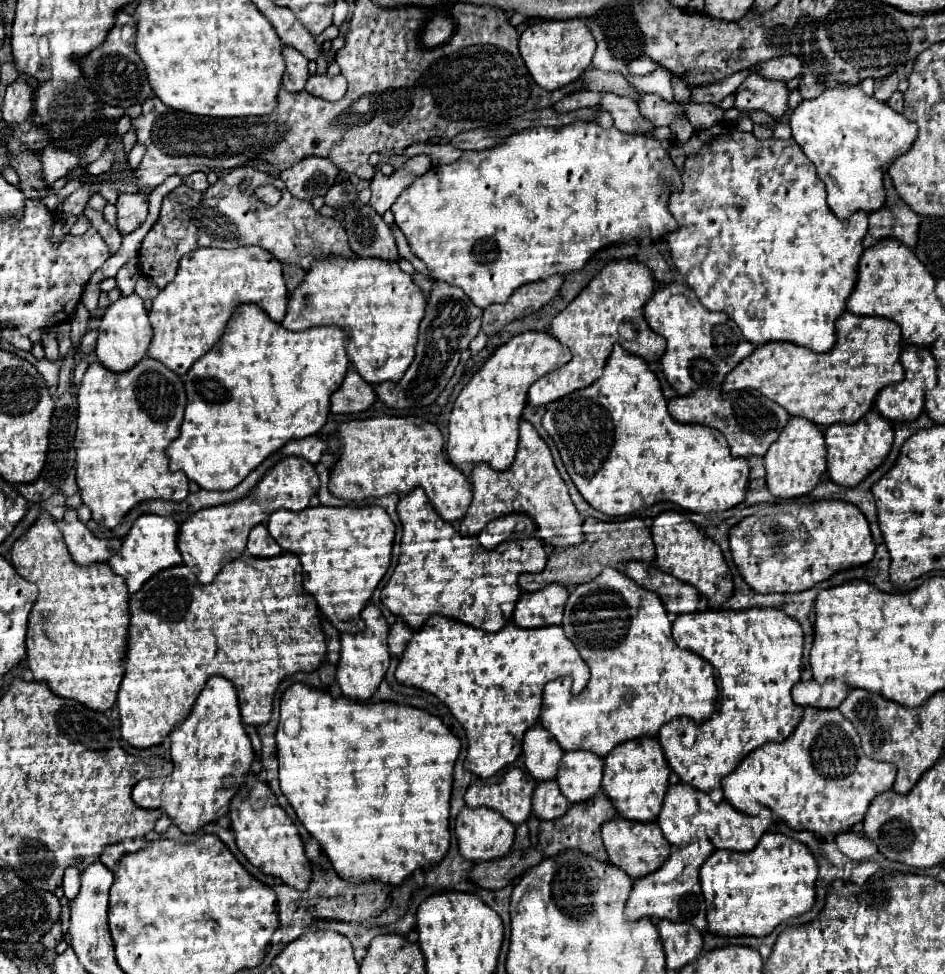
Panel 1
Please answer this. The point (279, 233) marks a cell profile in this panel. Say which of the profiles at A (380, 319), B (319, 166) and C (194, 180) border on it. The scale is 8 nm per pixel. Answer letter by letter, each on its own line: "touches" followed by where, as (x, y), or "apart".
A: touches (327, 256)
B: touches (290, 193)
C: touches (199, 191)

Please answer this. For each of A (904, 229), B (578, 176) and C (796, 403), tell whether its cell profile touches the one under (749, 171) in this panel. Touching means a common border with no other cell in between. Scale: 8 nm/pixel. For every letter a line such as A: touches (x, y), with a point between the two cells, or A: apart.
A: touches (866, 231)
B: touches (669, 208)
C: touches (805, 346)

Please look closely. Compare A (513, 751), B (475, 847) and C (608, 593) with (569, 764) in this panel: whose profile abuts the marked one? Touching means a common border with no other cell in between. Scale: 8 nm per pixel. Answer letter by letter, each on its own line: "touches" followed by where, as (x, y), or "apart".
A: apart
B: apart
C: touches (588, 752)

